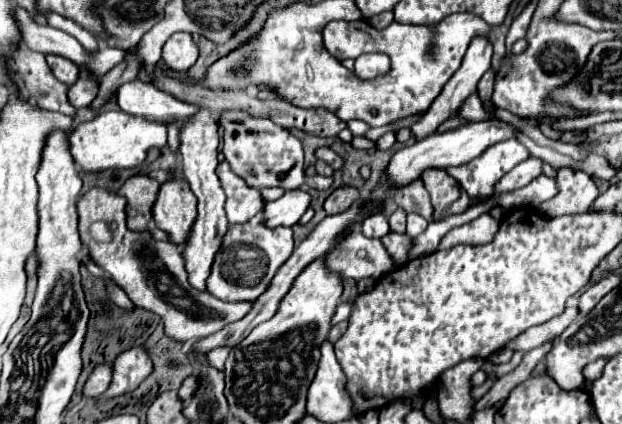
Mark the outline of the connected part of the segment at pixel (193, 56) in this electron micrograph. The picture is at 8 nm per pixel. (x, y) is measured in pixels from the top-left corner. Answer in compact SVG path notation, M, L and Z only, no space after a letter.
M175 33L167 39L161 59L169 69L177 73L187 73L197 61L197 55L197 45L193 43L189 33Z

